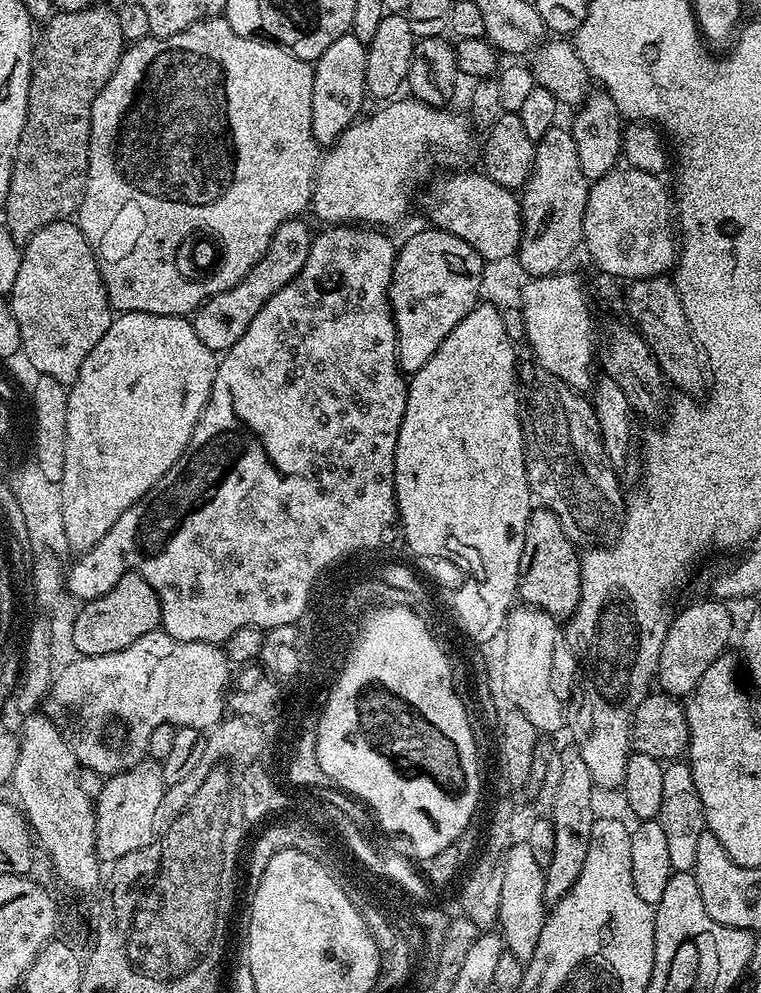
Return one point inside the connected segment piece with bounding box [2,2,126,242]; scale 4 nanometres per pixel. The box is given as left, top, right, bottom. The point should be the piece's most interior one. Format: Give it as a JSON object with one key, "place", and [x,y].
{"place":[73,56]}

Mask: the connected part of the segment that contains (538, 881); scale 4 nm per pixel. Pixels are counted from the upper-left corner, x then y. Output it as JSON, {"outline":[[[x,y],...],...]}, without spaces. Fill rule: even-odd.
{"outline":[[[526,842],[513,843],[504,856],[502,902],[498,921],[498,931],[504,938],[505,949],[513,952],[519,960],[528,961],[538,947],[538,934],[542,934],[545,915],[544,869],[538,866]]]}

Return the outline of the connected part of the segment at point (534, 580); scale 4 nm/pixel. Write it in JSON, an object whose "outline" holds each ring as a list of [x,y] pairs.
{"outline":[[[543,506],[533,507],[526,522],[526,542],[522,542],[522,558],[518,570],[519,599],[525,605],[541,608],[551,616],[571,617],[580,597],[580,557],[577,545],[566,538],[562,522],[558,522],[558,514]]]}

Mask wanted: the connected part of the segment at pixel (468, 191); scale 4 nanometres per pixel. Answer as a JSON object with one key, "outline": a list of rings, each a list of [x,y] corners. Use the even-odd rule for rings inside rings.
{"outline":[[[452,170],[449,176],[440,176],[436,181],[433,179],[432,197],[429,198],[428,204],[432,209],[429,210],[428,216],[431,227],[440,228],[444,232],[454,234],[462,238],[470,247],[482,257],[484,261],[493,260],[494,258],[506,258],[507,256],[516,256],[520,247],[520,202],[517,193],[510,188],[498,186],[490,177],[484,175],[483,171],[460,172],[464,170]]]}

